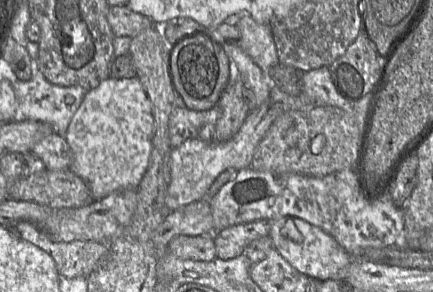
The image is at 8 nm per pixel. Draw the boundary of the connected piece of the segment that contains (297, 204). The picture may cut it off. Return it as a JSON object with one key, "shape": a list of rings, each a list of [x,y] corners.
{"shape":[[[250,166],[239,171],[233,180],[223,185],[208,201],[213,216],[214,232],[256,220],[273,221],[282,216],[293,216],[326,231],[352,257],[357,256],[363,250],[405,244],[403,209],[394,204],[390,192],[377,198],[366,195],[359,187],[352,169],[315,177],[297,173],[276,174],[259,171]]]}

